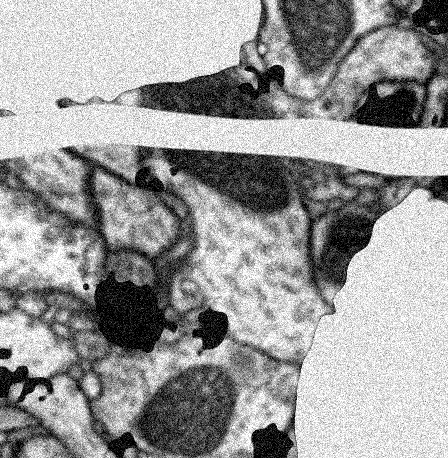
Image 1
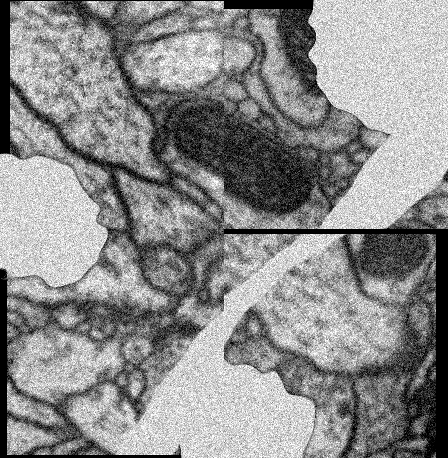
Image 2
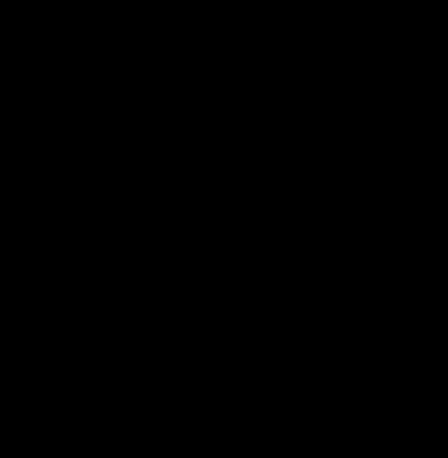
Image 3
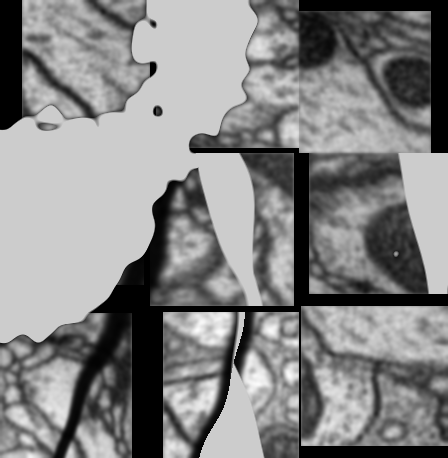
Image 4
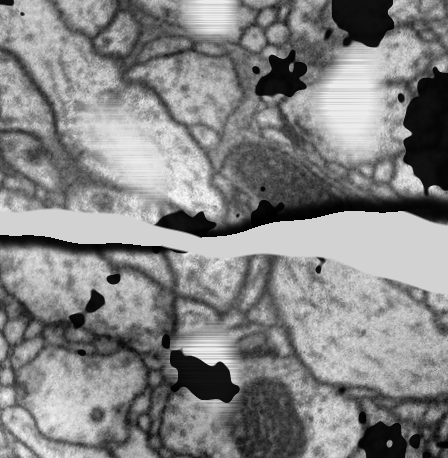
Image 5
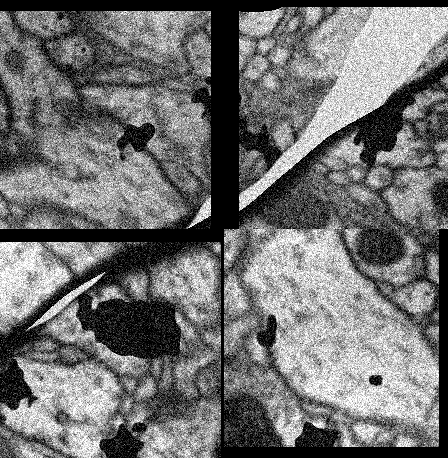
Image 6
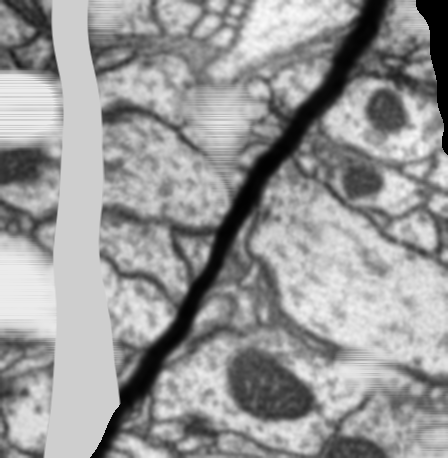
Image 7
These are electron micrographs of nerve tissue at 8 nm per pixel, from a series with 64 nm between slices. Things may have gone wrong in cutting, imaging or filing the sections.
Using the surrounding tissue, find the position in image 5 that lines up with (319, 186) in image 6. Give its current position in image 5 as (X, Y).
(334, 186)

